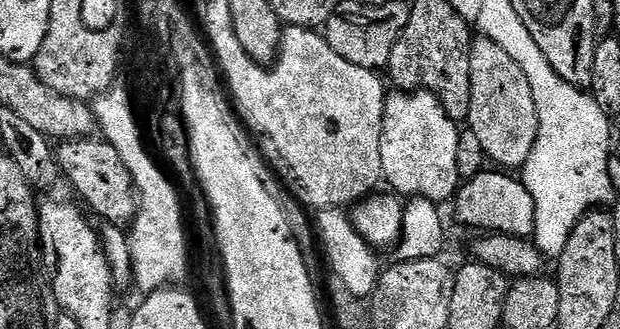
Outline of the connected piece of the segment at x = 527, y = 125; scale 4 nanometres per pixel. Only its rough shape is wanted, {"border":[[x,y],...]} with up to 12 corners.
{"border":[[501,44],[469,56],[466,129],[499,168],[537,140],[533,88]]}

